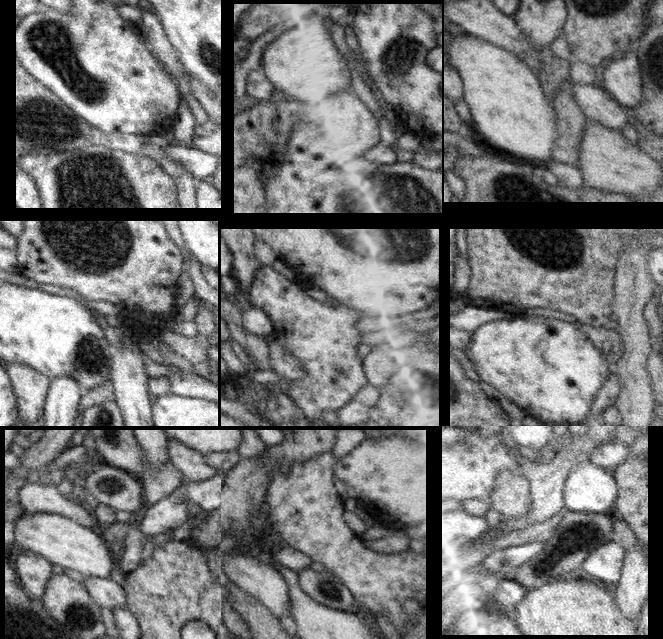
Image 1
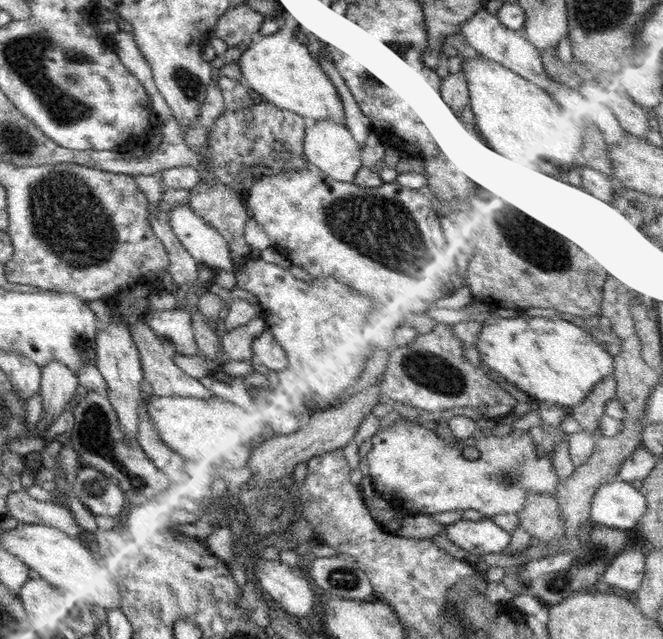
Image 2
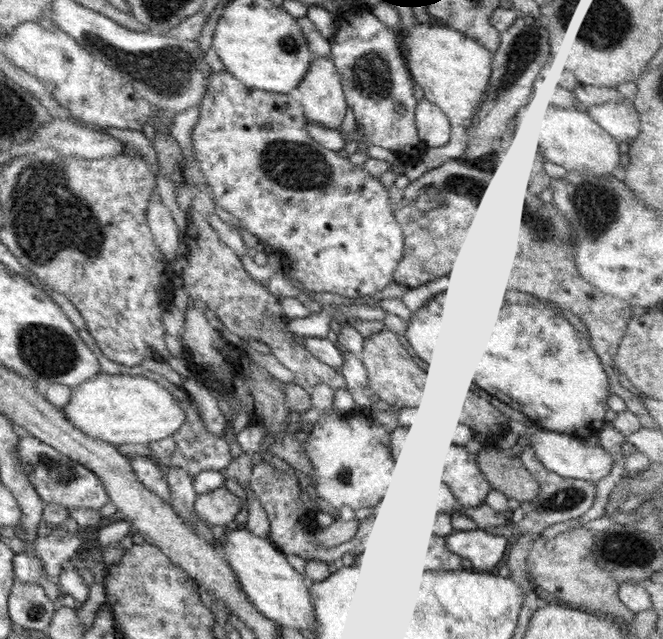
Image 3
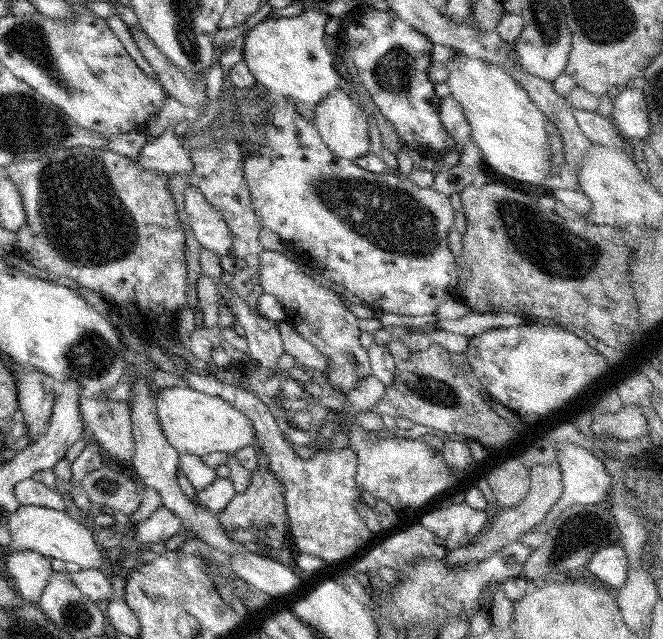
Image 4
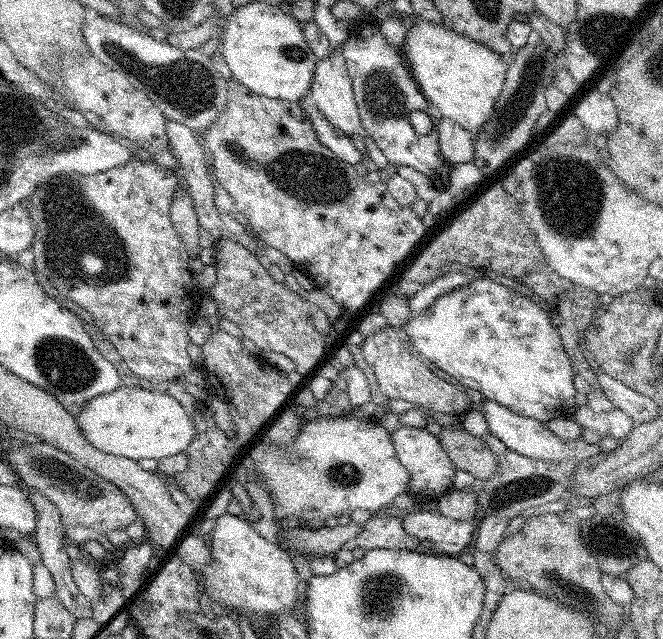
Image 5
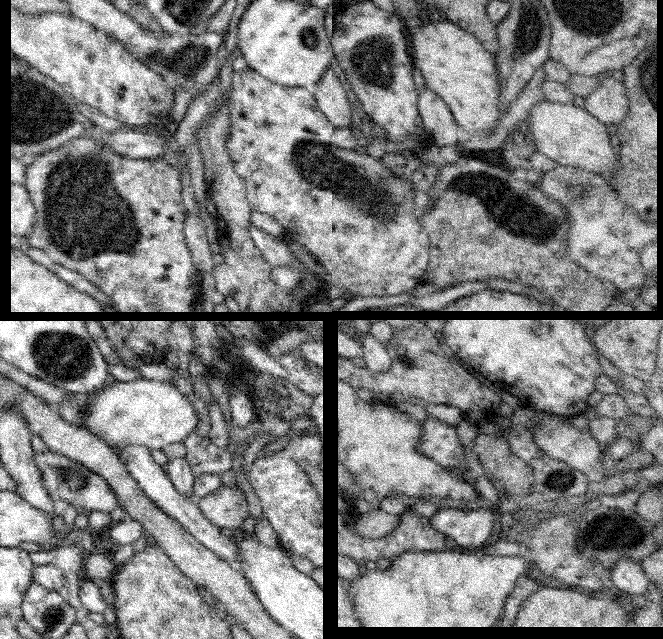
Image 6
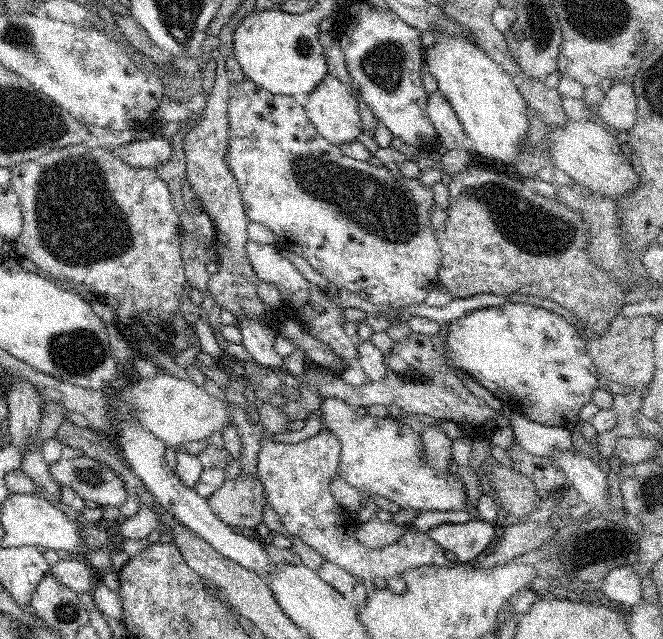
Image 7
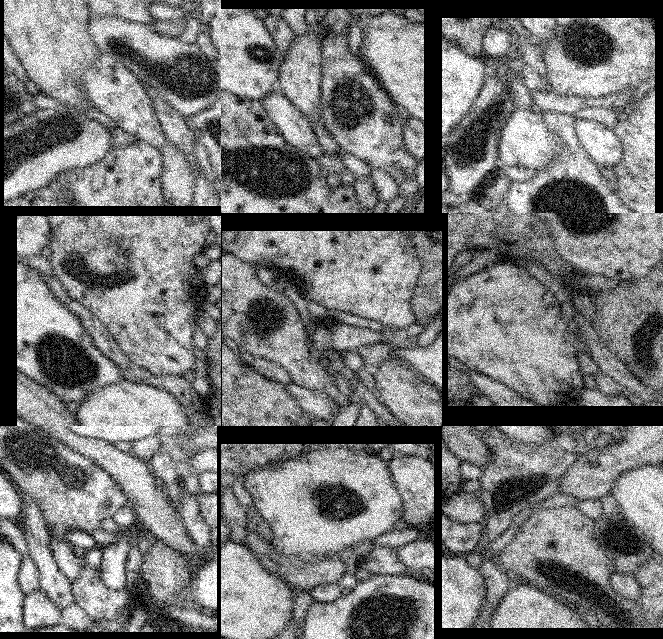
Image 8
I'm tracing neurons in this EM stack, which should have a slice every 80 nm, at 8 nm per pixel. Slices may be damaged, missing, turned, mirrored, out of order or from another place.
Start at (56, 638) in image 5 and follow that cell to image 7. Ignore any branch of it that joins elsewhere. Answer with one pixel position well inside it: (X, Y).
(58, 605)

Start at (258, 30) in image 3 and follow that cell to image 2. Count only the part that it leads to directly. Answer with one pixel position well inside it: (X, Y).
(280, 69)

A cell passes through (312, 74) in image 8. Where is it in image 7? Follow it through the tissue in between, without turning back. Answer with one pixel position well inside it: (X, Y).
(332, 108)

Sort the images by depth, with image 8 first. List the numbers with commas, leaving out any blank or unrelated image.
8, 5, 3, 6, 7, 4, 1, 2

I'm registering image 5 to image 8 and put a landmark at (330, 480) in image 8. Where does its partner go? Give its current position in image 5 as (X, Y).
(328, 452)

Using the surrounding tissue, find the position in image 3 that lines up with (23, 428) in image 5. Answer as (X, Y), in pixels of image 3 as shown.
(0, 416)

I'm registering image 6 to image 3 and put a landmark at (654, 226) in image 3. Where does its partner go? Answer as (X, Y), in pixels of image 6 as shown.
(635, 213)

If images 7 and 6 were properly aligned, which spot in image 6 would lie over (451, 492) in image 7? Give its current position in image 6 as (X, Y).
(457, 480)

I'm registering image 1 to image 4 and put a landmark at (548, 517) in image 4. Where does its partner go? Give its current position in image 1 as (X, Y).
(544, 522)

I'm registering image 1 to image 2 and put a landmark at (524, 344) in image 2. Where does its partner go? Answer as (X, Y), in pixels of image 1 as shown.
(527, 352)

